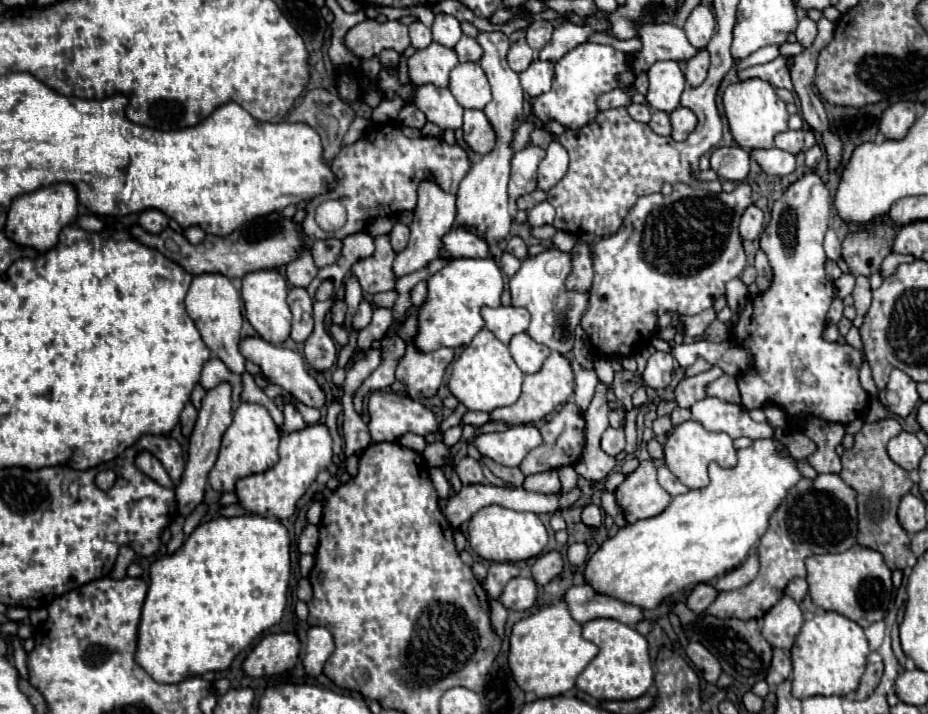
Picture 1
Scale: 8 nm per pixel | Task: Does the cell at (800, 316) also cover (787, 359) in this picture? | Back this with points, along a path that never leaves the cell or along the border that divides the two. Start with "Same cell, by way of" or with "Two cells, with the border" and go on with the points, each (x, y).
Same cell, by way of (800, 330), (784, 356)

